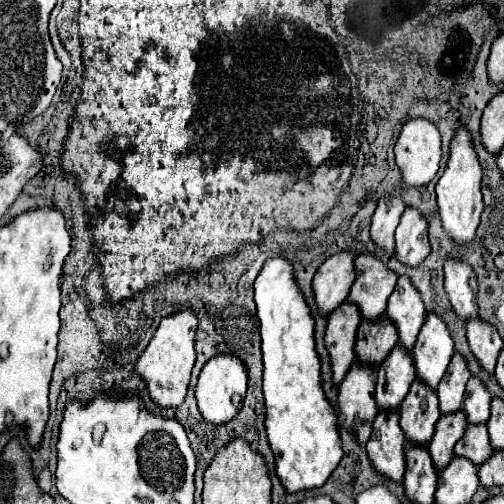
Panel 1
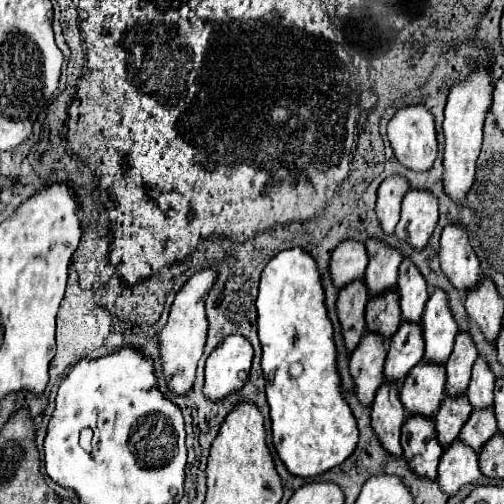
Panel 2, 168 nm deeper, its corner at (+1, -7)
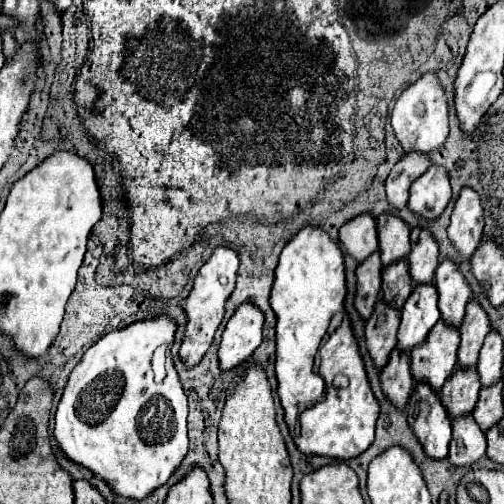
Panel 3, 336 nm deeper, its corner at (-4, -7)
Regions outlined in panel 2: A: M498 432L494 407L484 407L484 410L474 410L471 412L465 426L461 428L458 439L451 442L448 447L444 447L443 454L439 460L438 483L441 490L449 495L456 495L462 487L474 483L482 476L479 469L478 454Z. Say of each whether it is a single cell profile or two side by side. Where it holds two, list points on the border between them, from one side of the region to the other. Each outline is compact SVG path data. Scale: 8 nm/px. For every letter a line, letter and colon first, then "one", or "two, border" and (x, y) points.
A: two, border (458, 437), (468, 445), (478, 453)

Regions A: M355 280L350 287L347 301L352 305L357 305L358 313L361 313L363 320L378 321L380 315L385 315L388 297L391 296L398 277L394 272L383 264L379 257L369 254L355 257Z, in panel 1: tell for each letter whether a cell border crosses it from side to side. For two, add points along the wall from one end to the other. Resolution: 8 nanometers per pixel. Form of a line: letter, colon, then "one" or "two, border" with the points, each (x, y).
A: one

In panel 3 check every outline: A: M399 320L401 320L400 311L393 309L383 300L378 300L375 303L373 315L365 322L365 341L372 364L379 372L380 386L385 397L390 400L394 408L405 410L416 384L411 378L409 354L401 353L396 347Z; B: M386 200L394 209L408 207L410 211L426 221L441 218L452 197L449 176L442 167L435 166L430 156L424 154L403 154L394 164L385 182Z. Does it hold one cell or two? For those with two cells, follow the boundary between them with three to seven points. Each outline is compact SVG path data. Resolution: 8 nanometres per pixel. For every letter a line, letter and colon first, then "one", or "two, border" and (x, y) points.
A: two, border (395, 346), (390, 351), (389, 359), (381, 369), (381, 372)
B: two, border (432, 163), (409, 187), (407, 205)

